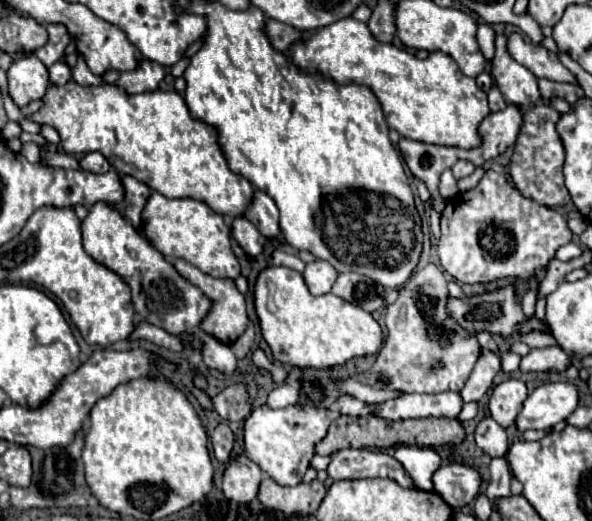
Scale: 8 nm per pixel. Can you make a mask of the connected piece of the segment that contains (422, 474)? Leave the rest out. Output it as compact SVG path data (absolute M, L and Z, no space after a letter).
M401 445L395 449L393 457L403 465L403 469L411 475L415 481L415 487L419 489L433 489L431 475L441 465L441 457L429 449L429 447L417 447L417 445Z

